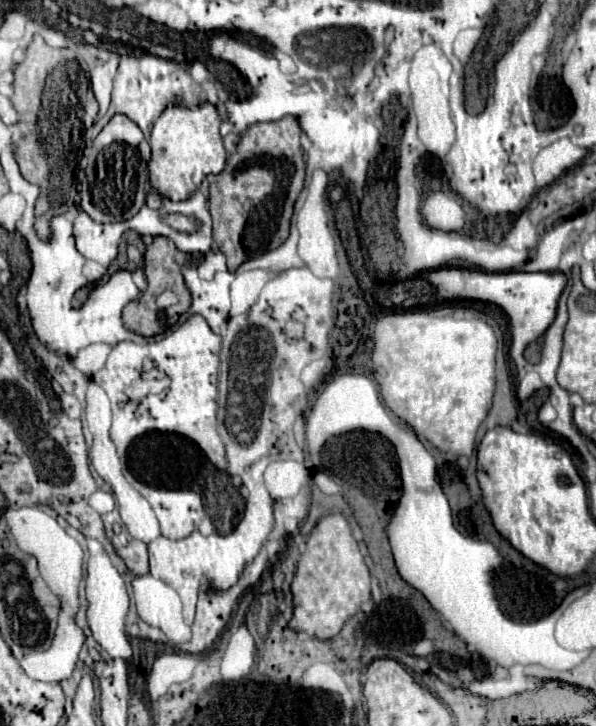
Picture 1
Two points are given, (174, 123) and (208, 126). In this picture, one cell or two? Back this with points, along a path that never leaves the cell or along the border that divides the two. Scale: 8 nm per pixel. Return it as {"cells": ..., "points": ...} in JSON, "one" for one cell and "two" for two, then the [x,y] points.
{"cells":"one","points":[[194,116]]}

